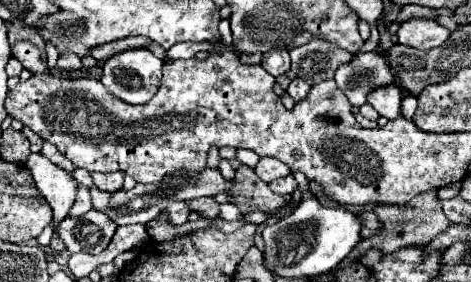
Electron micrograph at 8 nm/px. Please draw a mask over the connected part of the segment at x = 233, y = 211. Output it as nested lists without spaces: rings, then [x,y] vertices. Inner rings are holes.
[[[225,203],[220,206],[219,216],[227,221],[233,221],[241,218],[242,214],[236,205],[232,203]]]

